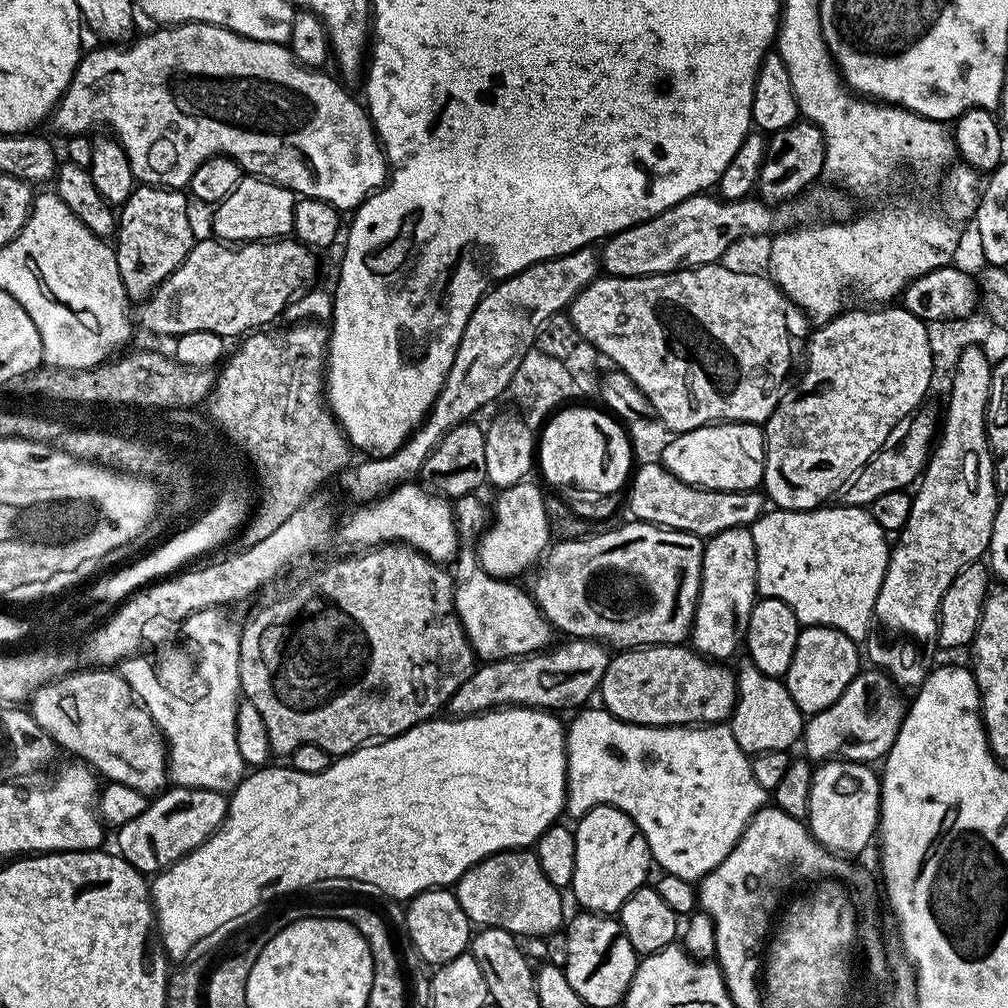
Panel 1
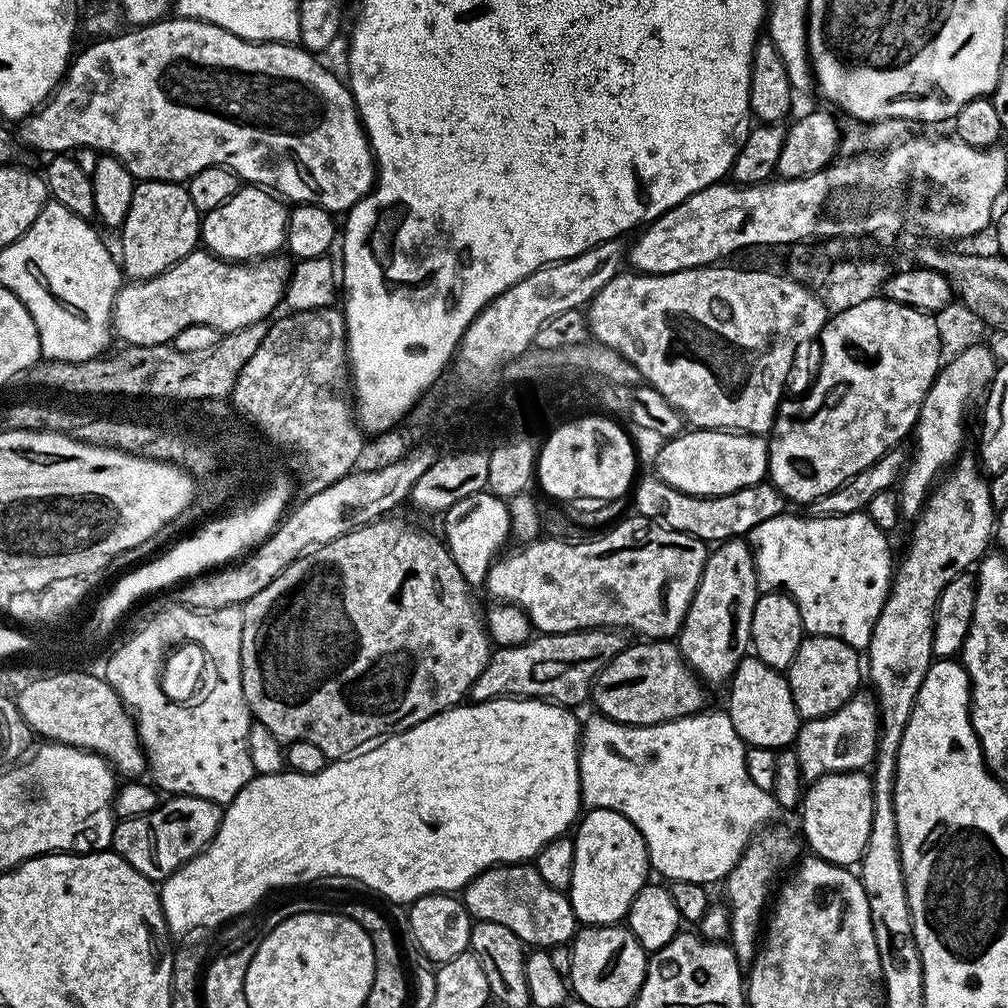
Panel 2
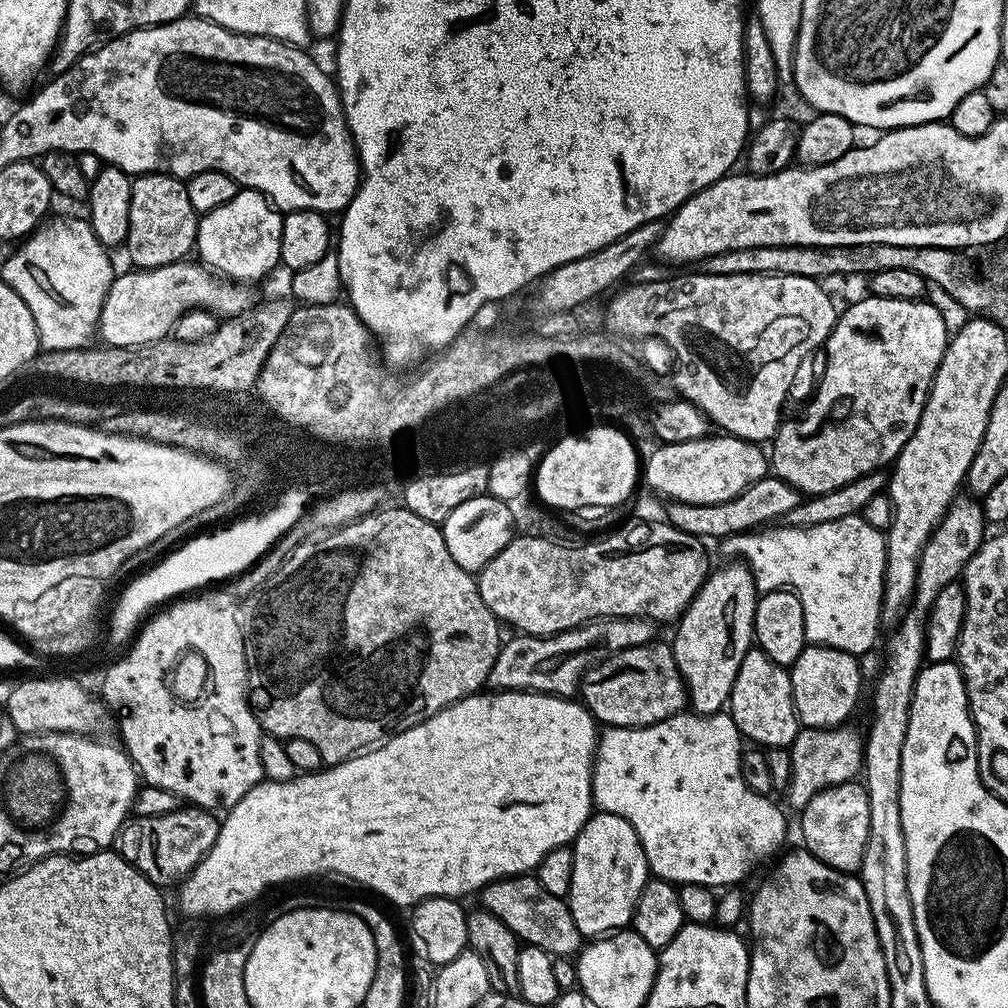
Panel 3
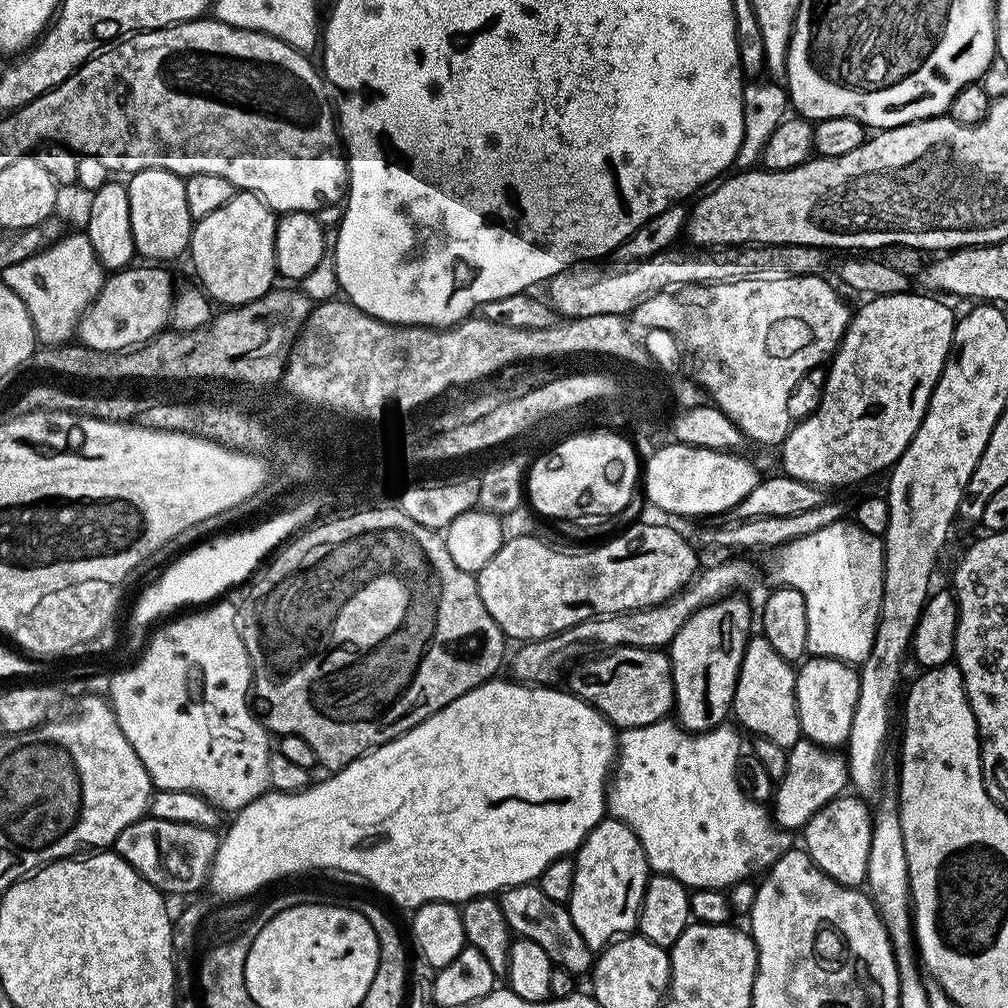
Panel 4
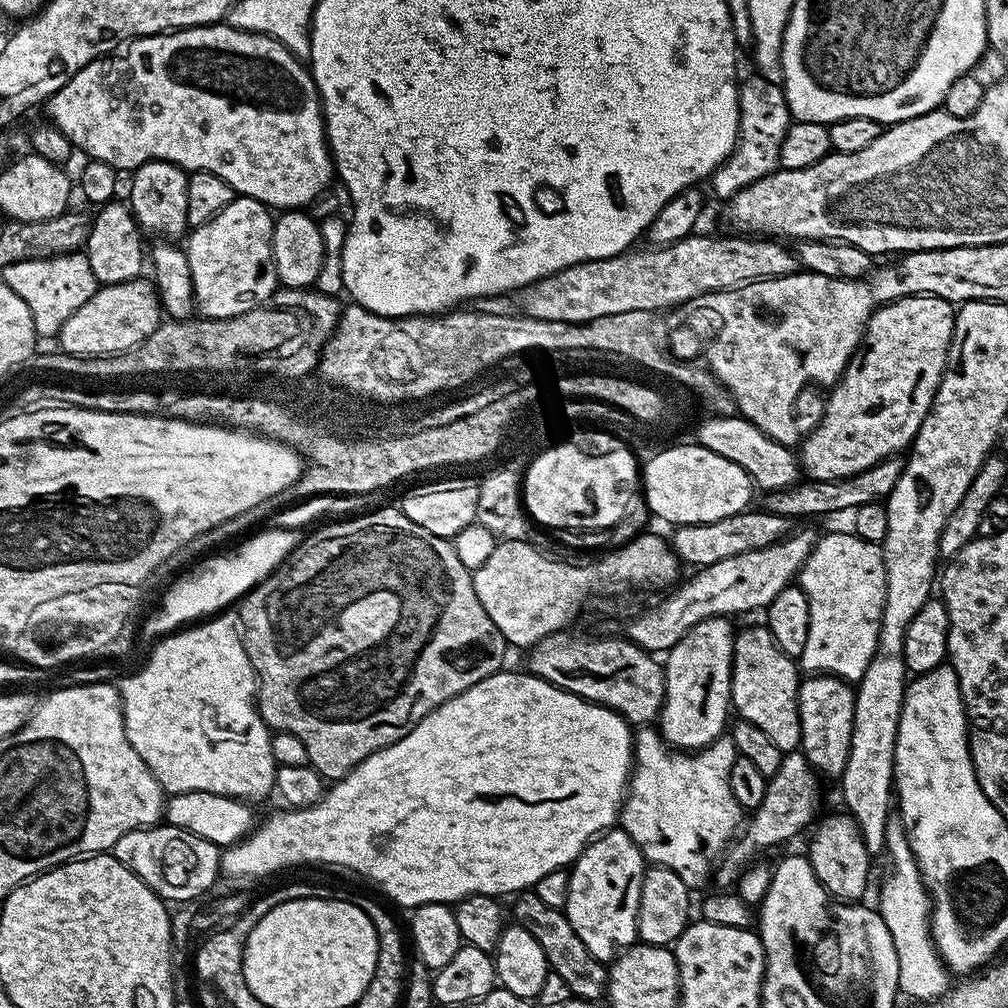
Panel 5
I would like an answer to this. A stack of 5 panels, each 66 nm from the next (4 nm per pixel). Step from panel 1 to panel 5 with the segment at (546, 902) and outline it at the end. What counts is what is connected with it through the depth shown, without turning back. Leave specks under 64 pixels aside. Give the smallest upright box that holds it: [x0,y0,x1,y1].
[515,894,608,1001]

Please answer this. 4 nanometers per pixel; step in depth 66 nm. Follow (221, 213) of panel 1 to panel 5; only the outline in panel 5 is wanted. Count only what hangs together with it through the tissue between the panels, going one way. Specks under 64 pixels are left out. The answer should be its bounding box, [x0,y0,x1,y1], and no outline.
[186,195,278,320]

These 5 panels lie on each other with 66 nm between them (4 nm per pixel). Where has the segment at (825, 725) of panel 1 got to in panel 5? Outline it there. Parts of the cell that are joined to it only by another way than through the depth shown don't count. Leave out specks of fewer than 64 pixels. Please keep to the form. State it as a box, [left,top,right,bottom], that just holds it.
[714,750,822,886]

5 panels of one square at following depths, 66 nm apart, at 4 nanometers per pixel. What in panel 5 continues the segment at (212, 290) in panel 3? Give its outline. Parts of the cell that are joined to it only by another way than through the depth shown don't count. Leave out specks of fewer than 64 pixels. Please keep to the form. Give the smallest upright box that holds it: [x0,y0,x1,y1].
[59,278,162,356]

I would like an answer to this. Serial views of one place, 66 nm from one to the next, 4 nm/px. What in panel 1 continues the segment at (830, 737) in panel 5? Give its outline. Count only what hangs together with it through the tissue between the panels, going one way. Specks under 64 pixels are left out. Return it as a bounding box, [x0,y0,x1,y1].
[786,624,862,714]

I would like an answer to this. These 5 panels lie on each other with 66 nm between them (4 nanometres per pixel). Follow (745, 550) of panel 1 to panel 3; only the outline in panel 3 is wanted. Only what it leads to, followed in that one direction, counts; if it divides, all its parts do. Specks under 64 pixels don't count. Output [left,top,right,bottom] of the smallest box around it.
[670,562,758,716]

